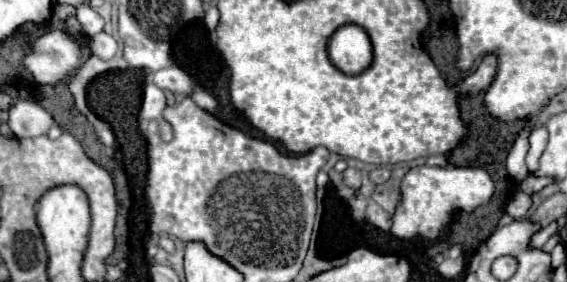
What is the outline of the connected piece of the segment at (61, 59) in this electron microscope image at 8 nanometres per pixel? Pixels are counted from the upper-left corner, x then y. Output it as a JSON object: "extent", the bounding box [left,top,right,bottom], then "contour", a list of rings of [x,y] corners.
{"extent":[24,30,80,84],"contour":[[[54,30],[40,36],[32,52],[24,58],[26,68],[34,74],[36,82],[40,84],[56,84],[64,80],[76,68],[66,68],[66,64],[78,64],[80,48],[68,34]]]}

